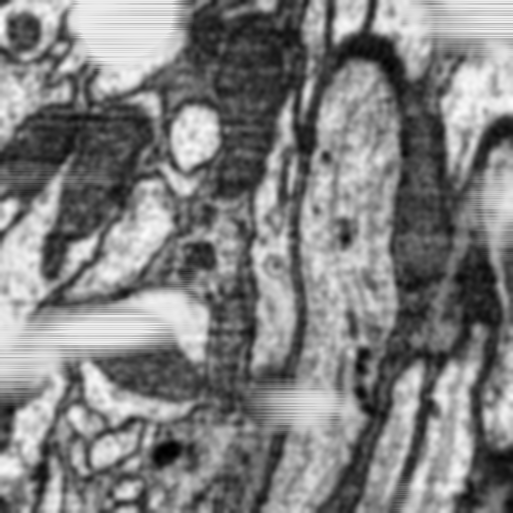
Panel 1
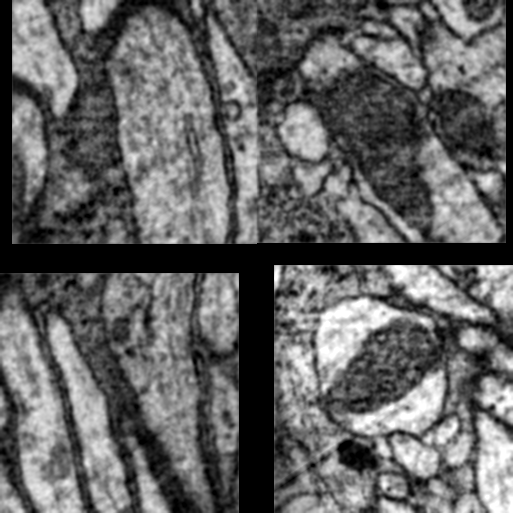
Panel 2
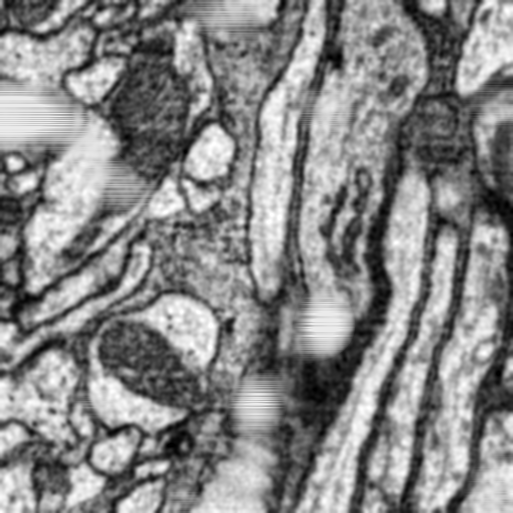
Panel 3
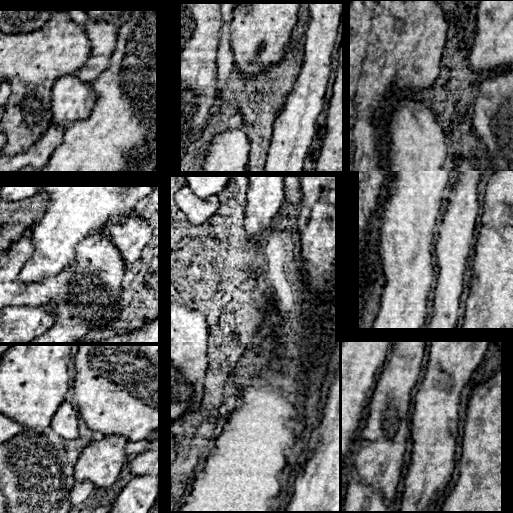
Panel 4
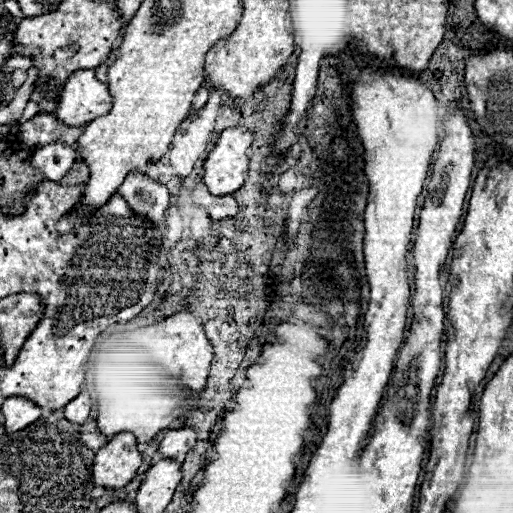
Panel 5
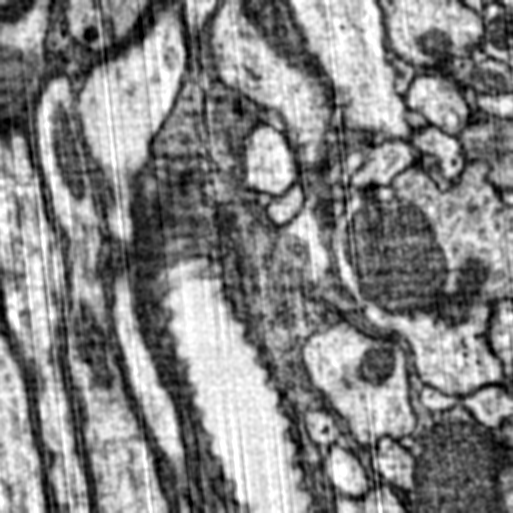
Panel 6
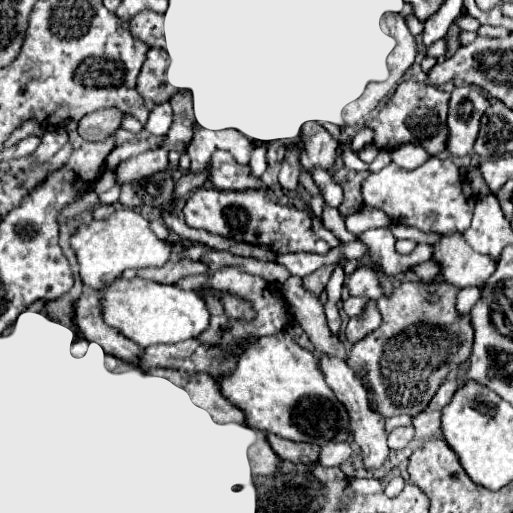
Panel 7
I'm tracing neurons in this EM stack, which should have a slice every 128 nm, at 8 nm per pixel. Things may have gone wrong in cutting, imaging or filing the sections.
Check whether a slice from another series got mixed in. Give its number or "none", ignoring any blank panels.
7

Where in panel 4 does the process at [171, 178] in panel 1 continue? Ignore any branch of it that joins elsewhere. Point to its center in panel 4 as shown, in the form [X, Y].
[197, 210]

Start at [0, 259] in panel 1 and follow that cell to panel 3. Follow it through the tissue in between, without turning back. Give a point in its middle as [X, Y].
[91, 192]

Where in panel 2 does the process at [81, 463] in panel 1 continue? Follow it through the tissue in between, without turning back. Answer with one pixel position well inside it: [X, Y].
[456, 454]

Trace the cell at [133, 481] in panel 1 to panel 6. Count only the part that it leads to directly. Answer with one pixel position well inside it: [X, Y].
[322, 429]

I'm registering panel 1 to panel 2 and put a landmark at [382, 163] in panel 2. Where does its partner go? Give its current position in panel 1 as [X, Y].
[123, 177]

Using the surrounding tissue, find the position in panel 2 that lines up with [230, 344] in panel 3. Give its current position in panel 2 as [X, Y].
[299, 352]

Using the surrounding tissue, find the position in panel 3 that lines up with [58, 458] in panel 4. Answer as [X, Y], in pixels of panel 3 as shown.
[72, 454]

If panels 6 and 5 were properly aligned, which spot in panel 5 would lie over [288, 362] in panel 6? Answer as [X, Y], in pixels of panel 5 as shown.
[224, 362]

